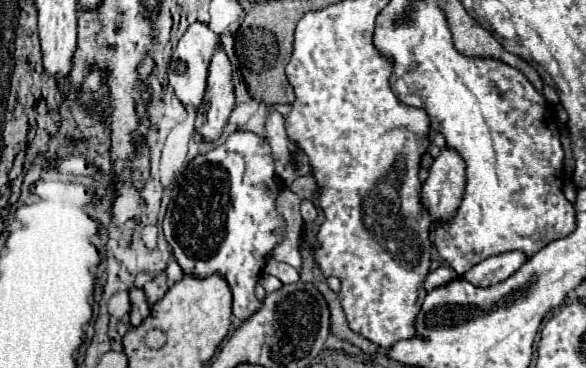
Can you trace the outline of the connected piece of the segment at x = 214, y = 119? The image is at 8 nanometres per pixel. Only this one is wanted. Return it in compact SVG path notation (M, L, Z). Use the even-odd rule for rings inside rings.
M221 48L211 58L207 90L197 112L197 132L205 142L215 142L235 106L233 86L231 86L231 64Z

